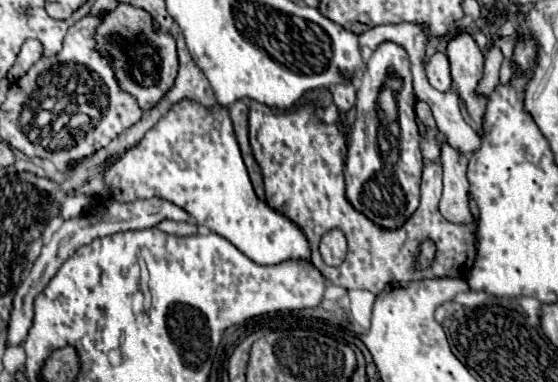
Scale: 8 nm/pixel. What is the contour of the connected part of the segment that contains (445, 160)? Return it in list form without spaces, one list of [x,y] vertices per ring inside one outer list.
[[[448,142],[442,144],[442,168],[444,168],[444,192],[440,200],[440,212],[446,220],[454,224],[472,224],[474,216],[470,212],[468,198],[468,156],[452,150]]]

